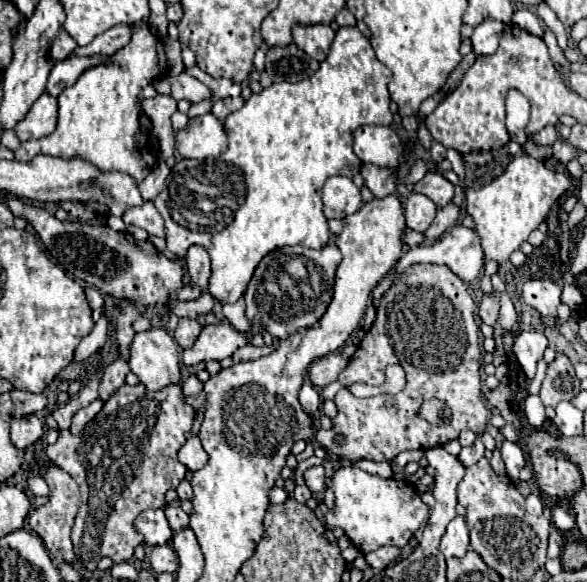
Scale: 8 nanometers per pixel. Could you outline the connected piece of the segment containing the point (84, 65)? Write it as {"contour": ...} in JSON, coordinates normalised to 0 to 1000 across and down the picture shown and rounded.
{"contour":[[[160,95],[160,98],[116,98],[109,105],[99,105],[82,132],[82,146],[78,146],[78,160],[89,167],[99,167],[102,156],[109,149],[123,149],[129,143],[129,136],[140,129],[143,119],[153,119],[167,108],[181,108],[184,98],[174,95]]]}

